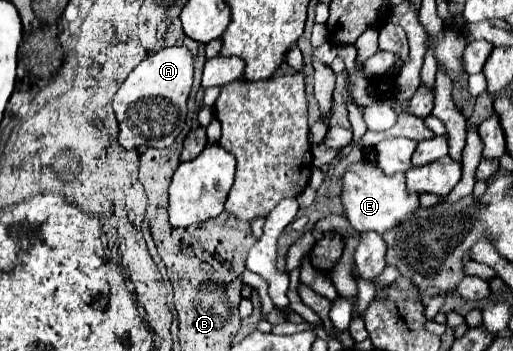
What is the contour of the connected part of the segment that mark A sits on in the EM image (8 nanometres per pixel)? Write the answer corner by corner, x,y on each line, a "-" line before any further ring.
166,47
138,63
114,95
112,109
118,121
118,143
124,149
140,145
164,149
174,143
186,125
186,99
192,89
192,53
184,47

